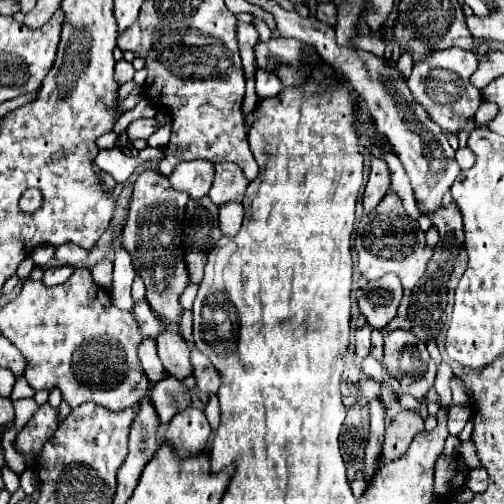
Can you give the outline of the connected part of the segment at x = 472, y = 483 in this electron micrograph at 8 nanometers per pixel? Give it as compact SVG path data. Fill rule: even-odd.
M474 468L474 470L470 470L470 472L468 472L468 482L466 482L466 486L468 486L474 494L484 492L484 490L488 488L488 474L486 474L486 470L484 470L484 468Z

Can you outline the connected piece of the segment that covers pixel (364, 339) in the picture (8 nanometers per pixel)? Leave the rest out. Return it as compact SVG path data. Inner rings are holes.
M368 324L356 330L356 354L358 354L358 358L368 356L368 352L370 352L370 334L372 334L372 328Z

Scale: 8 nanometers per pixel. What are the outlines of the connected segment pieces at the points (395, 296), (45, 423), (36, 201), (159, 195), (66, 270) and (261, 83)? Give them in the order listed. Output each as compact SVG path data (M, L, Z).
M386 274L364 286L358 306L360 312L366 316L368 324L374 330L382 330L396 316L400 300L402 300L400 278L396 278L396 274Z
M48 402L42 404L36 410L36 414L30 418L30 422L18 432L14 440L14 448L22 454L32 454L36 458L44 448L44 442L56 432L58 422L60 422L58 408L50 406Z
M28 189L20 198L20 210L22 212L36 212L42 206L43 196L37 189Z
M144 170L132 192L128 220L122 230L122 244L130 252L134 266L146 284L146 300L166 322L180 322L182 308L178 304L180 292L188 286L188 272L182 256L182 220L188 194L170 186L170 180L154 170Z
M56 266L54 270L50 268L50 270L46 270L46 272L44 272L42 282L44 282L46 286L62 284L62 282L66 282L66 280L72 276L72 272L74 272L74 268L72 268L72 266Z
M256 68L256 94L260 98L276 96L280 90L282 90L282 82L278 80L276 74L272 74L264 68Z

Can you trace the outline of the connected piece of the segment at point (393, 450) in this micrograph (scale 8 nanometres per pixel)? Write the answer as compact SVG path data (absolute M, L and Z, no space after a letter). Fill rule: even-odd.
M402 410L386 428L384 436L384 450L382 450L382 462L390 462L402 456L404 448L410 446L412 438L424 430L424 420L420 414Z

